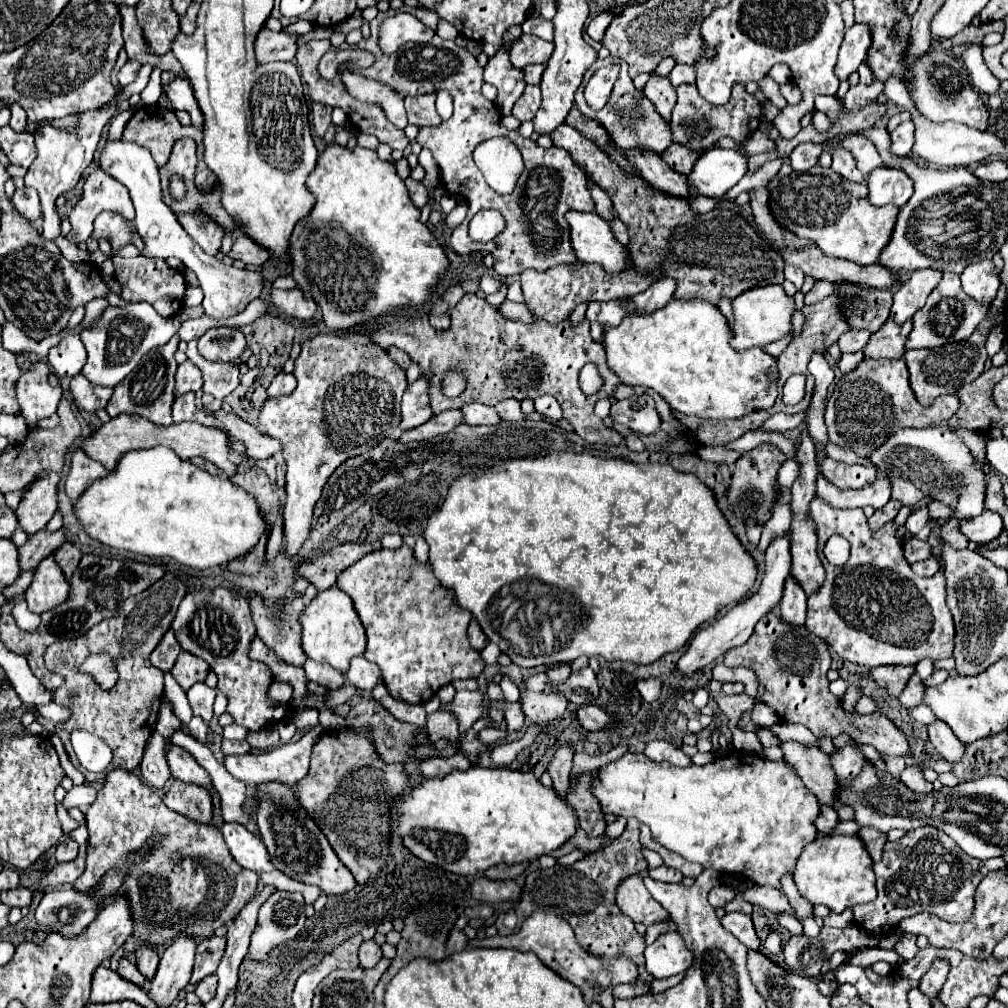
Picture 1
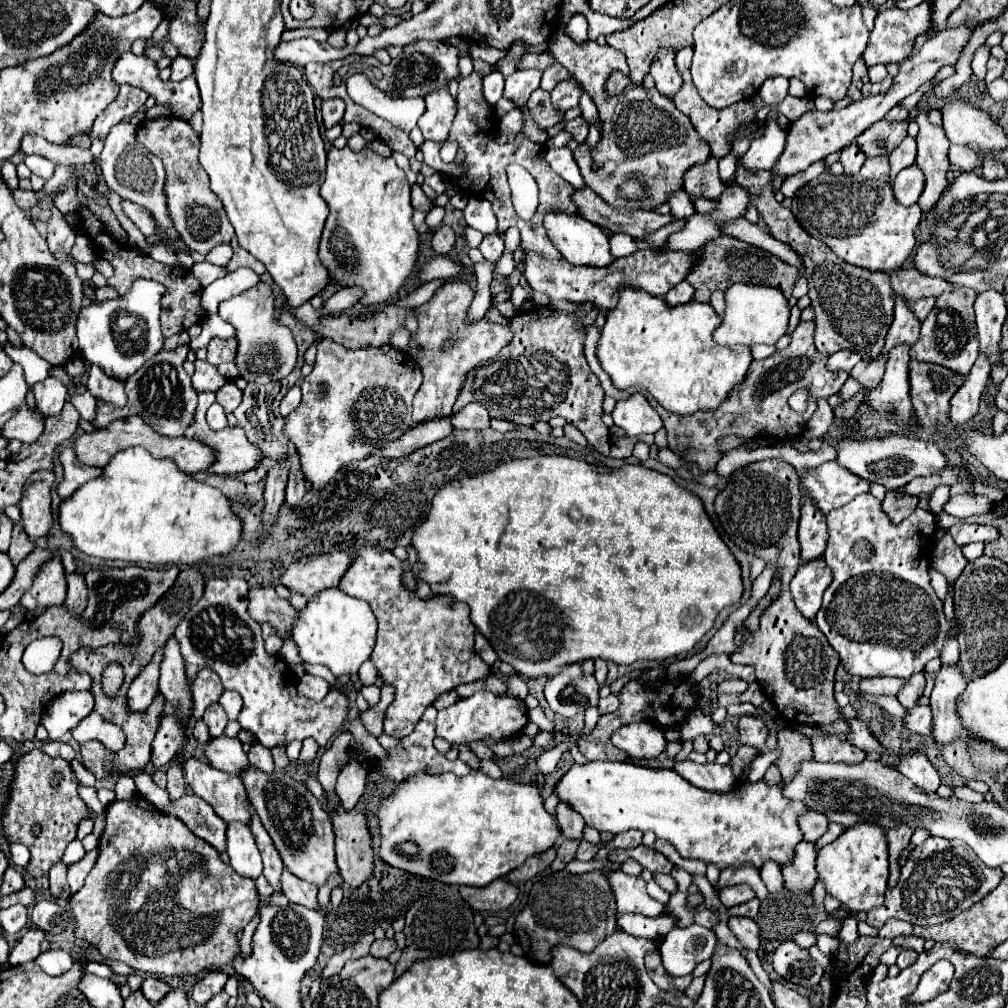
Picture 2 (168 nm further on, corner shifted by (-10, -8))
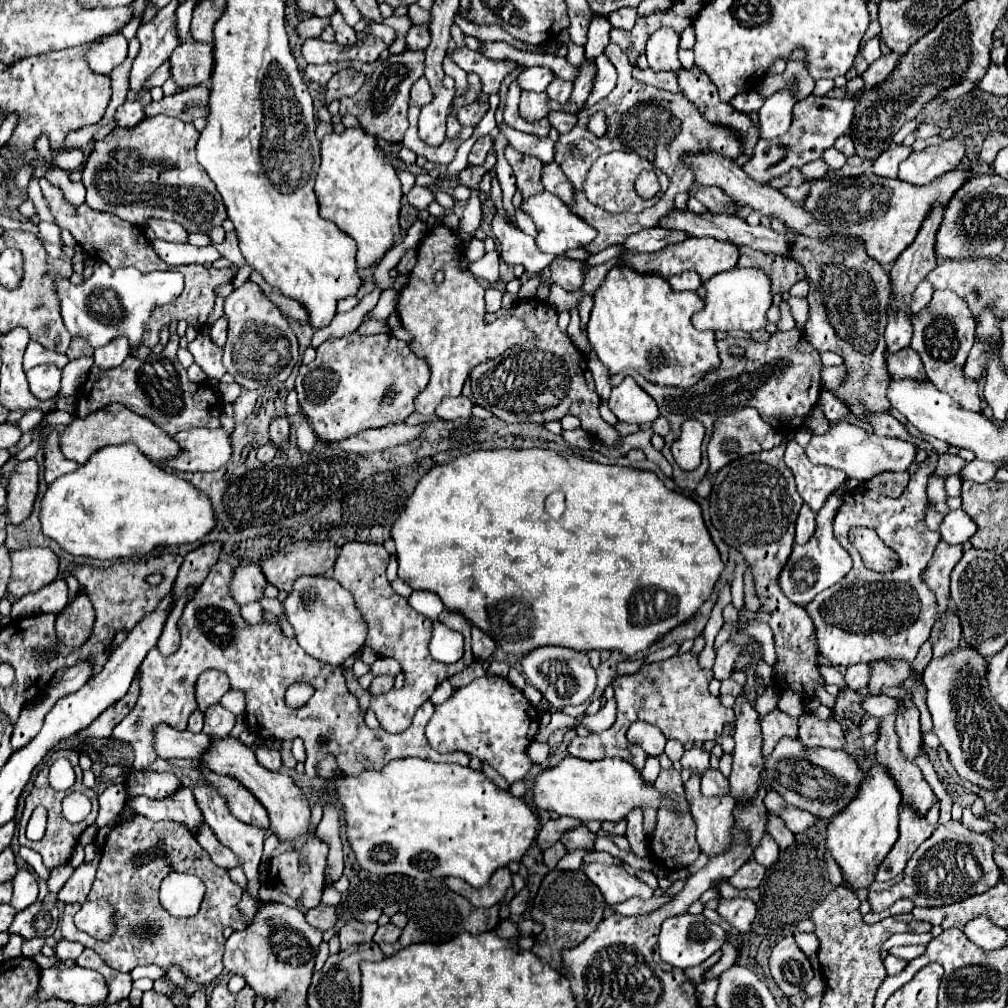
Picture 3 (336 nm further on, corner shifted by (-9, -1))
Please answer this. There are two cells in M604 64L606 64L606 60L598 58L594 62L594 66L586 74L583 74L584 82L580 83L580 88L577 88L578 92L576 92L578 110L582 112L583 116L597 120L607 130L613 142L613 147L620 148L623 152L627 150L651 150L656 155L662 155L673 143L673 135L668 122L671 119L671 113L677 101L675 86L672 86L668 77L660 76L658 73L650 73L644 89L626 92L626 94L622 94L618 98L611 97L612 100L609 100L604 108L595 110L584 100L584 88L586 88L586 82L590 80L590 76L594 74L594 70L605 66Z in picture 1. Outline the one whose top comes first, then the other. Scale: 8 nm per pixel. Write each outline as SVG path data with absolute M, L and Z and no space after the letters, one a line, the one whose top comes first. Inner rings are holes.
M598 58L596 62L594 62L594 66L592 66L586 74L583 74L584 82L580 83L580 88L577 88L578 92L576 92L576 106L578 106L578 110L582 112L583 116L597 120L598 123L607 130L613 142L613 147L620 148L623 152L627 150L651 150L651 152L654 152L656 155L662 155L673 143L672 131L669 123L663 120L662 115L659 115L658 111L656 111L654 104L651 104L650 99L646 98L643 89L626 92L626 94L622 94L622 96L618 96L618 98L611 97L612 100L609 100L606 106L600 110L591 108L586 100L584 100L586 82L588 82L590 76L594 74L594 70L605 66L604 64L606 64L606 60L600 60L600 58Z
M650 73L648 77L649 80L643 89L644 94L650 99L651 104L654 104L663 120L669 122L677 101L675 86L672 86L668 77L660 76L658 73Z

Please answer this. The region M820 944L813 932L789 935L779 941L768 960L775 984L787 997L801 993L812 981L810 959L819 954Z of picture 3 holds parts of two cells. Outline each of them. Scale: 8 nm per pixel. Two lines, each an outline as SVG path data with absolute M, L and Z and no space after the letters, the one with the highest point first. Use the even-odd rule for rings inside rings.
M813 932L795 934L794 940L799 949L801 949L803 954L809 959L813 959L813 957L819 954L819 940L817 940Z
M792 935L784 937L773 948L768 960L771 976L787 997L798 995L812 981L814 970L809 960Z

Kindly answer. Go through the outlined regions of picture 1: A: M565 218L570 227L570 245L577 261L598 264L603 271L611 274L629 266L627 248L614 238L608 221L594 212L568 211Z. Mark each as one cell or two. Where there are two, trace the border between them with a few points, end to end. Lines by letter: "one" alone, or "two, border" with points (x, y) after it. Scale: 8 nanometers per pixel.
A: one

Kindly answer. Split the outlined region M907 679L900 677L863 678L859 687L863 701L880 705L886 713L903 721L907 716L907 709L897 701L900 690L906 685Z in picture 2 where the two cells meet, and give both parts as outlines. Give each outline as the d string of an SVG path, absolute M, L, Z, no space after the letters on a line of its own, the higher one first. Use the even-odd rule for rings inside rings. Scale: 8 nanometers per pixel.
M900 677L863 678L859 687L861 693L875 697L898 697L907 679Z
M865 693L860 695L863 701L869 701L883 707L886 713L895 717L896 720L903 721L906 719L907 709L903 708L902 704L897 701L897 697L875 697Z

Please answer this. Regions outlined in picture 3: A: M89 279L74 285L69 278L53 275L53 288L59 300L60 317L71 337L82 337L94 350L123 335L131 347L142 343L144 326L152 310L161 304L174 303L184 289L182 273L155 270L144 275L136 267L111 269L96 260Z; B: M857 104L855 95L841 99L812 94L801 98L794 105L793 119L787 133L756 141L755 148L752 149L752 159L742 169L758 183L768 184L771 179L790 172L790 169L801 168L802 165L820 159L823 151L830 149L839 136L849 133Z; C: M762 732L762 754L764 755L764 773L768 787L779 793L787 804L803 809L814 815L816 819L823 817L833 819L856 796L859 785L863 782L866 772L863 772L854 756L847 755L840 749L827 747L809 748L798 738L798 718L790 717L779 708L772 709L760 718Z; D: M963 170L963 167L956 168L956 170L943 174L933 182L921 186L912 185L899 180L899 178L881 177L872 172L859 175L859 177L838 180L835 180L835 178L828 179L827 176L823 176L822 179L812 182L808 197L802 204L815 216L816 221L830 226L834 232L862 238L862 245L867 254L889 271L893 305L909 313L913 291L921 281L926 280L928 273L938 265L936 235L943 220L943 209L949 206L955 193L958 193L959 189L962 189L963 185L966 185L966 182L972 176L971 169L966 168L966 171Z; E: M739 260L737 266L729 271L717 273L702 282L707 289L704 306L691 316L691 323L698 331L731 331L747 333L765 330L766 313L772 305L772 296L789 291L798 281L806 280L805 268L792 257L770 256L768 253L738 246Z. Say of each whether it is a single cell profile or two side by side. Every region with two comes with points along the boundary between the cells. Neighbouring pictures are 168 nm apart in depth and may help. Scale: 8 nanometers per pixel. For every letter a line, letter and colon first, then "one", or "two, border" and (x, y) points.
A: one
B: one
C: two, border (797, 738), (783, 736), (771, 751), (764, 756)
D: two, border (943, 208), (936, 203), (930, 209), (912, 241), (895, 259), (889, 269)
E: two, border (737, 266), (761, 270), (769, 278), (772, 295)

